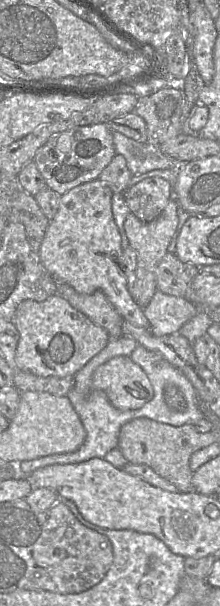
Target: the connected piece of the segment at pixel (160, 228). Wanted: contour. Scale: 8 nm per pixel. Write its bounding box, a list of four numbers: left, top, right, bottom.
[124,197,178,307]

